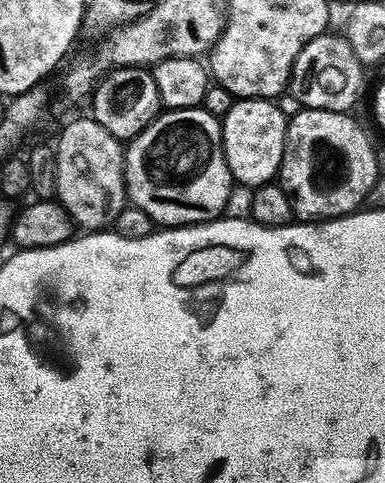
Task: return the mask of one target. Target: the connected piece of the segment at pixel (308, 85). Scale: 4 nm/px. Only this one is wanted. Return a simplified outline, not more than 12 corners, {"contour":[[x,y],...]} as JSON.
{"contour":[[342,35],[313,38],[291,67],[305,108],[350,113],[364,65]]}

